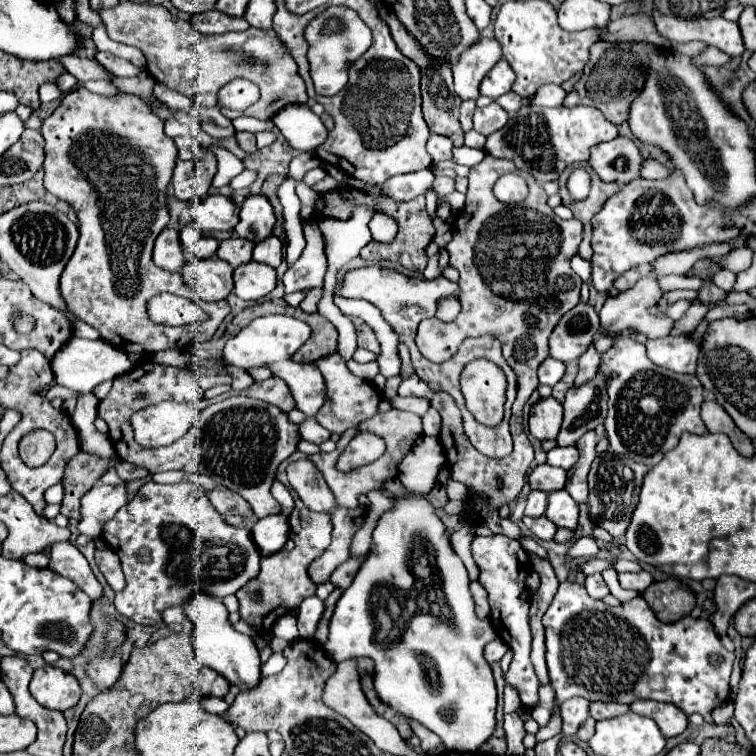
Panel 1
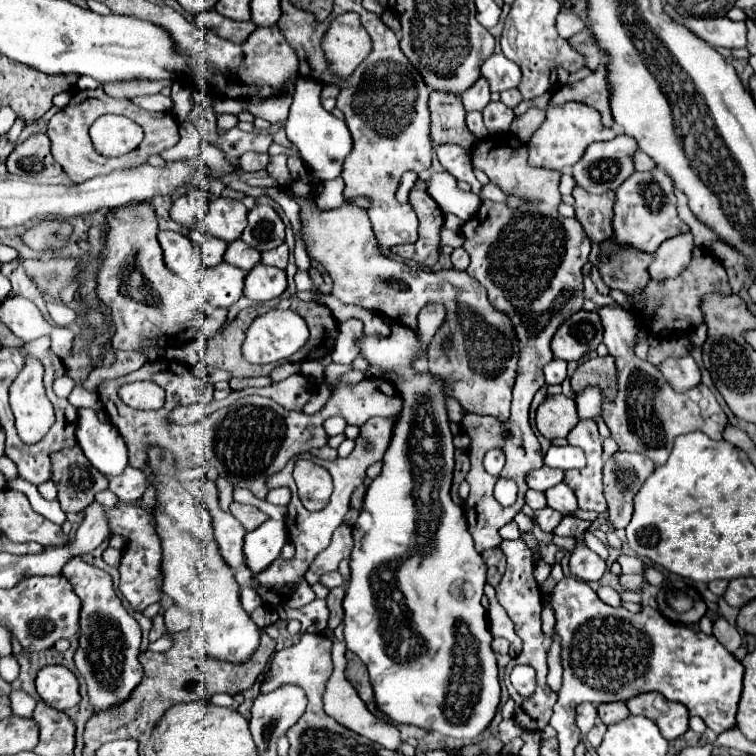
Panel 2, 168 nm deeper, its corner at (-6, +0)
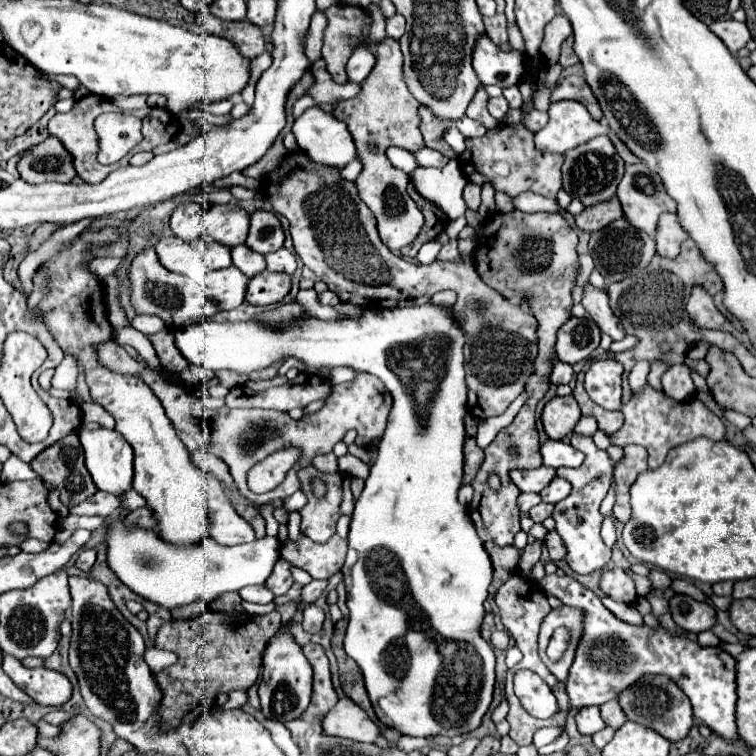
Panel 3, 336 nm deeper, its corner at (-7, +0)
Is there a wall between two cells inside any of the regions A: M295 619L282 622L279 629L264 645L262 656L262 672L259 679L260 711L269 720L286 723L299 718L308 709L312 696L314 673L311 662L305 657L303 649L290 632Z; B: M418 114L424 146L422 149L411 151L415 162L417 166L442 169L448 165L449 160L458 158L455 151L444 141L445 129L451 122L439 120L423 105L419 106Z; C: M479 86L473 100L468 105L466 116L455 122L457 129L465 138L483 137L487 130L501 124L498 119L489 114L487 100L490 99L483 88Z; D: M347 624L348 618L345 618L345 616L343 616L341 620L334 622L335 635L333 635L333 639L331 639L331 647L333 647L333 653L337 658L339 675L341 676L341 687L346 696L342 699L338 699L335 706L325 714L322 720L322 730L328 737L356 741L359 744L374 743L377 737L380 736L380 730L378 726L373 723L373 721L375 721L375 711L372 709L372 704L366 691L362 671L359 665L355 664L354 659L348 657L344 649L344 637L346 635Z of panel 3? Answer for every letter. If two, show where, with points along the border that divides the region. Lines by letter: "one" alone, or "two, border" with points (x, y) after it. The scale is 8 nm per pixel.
A: one
B: two, border (424, 146), (434, 148), (450, 159)
C: two, border (465, 116), (478, 120), (488, 129)
D: two, border (346, 697), (350, 698), (372, 721)

